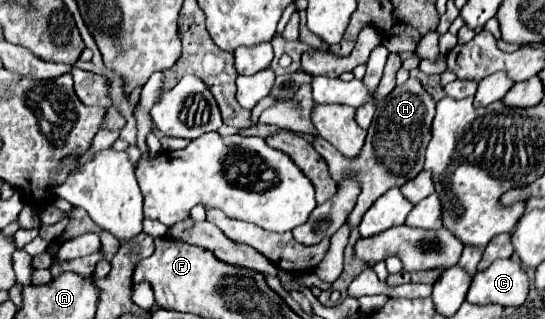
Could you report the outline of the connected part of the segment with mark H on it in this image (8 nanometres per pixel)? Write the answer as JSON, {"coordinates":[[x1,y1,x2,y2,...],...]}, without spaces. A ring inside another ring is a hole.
{"coordinates":[[409,78,403,86,395,86,395,90,389,96,379,100,359,158,343,158,343,154,339,154,339,150,335,150,325,138,321,138,319,134,313,136,311,144,325,158,329,174,335,180,335,184,339,186,341,180,351,178,357,180,361,186,361,194,355,202,355,208,347,216,347,224,351,230,359,226,363,214,371,208,371,204,379,196,383,196,393,186,403,186,423,170,423,154,431,138,433,116,435,116,435,100,423,90,419,80]]}

